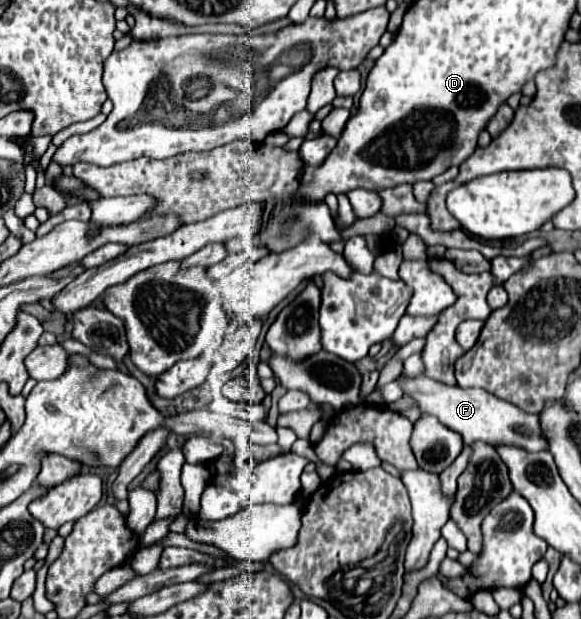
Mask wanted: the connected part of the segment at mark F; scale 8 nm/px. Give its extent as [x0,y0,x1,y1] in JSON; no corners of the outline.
[397,375,547,451]

